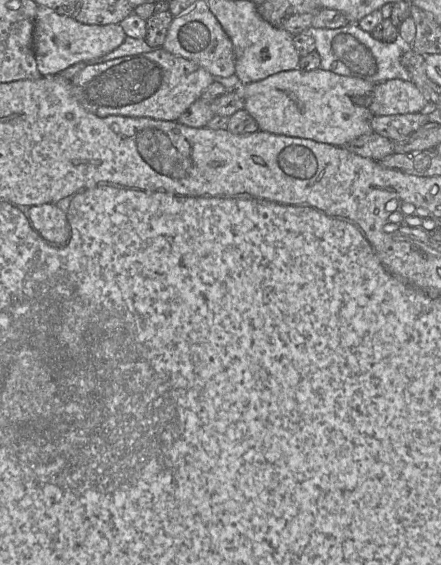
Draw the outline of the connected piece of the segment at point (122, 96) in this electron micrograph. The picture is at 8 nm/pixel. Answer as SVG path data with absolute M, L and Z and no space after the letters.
M162 47L138 55L88 64L71 79L73 96L87 111L99 117L122 115L164 121L176 121L213 82L214 76L206 69L181 56L173 55Z

